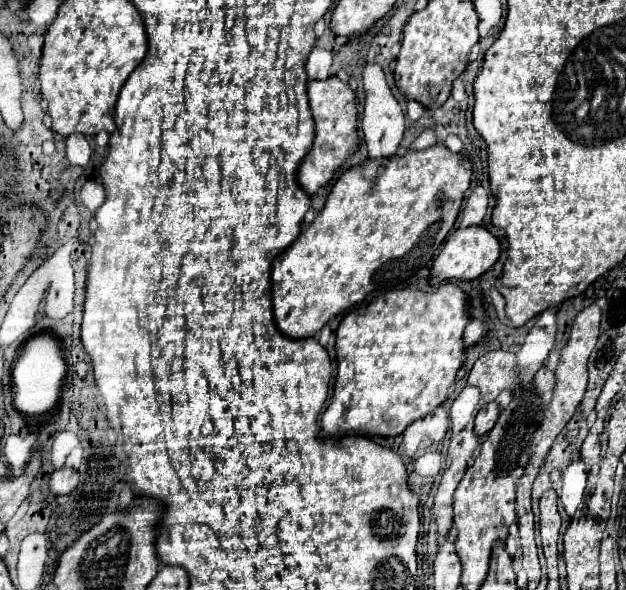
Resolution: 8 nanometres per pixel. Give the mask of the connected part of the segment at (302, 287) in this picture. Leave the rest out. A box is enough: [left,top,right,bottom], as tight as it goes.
[272,144,470,338]

